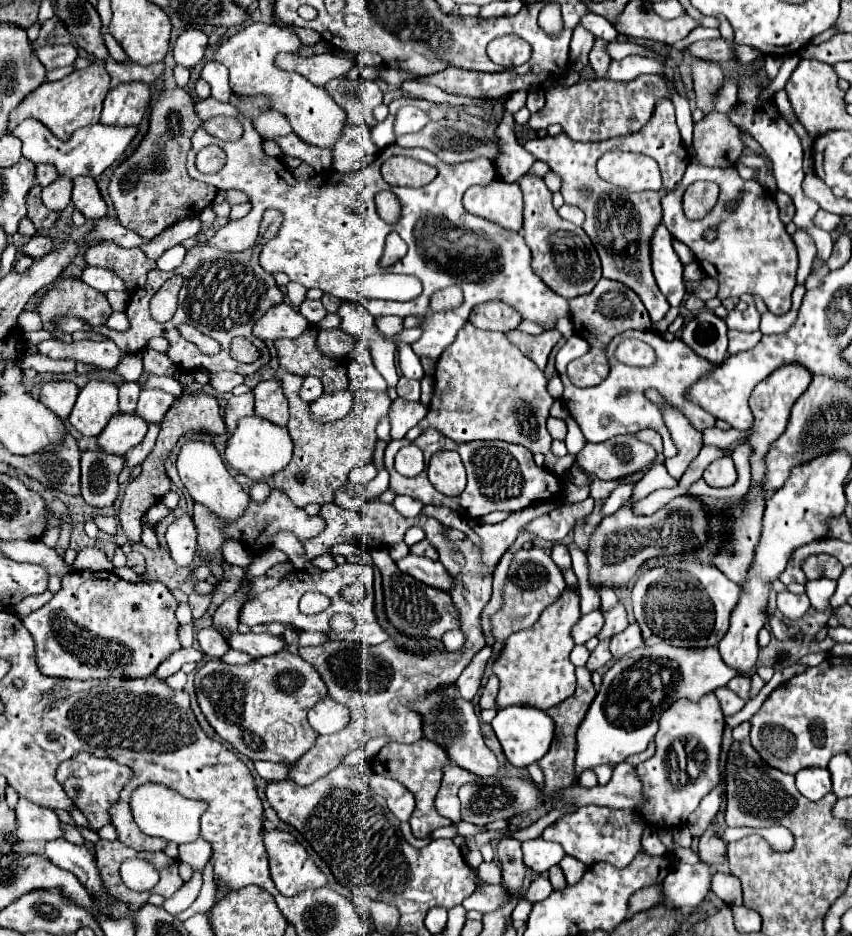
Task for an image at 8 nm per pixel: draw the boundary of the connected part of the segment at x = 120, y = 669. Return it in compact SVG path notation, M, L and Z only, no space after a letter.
M77 570L77 572L69 572L63 578L63 586L61 590L39 610L31 612L27 618L23 618L25 628L31 632L33 640L35 640L35 650L37 650L37 666L39 672L43 676L57 676L57 678L75 678L75 680L89 680L89 678L109 678L109 676L117 676L117 678L145 678L149 674L153 674L157 670L157 666L175 650L181 648L179 638L177 638L177 618L175 618L175 608L177 608L177 600L175 596L169 592L169 588L159 582L159 580L147 580L147 582L125 582L121 580L117 574L113 572L89 572L89 570Z

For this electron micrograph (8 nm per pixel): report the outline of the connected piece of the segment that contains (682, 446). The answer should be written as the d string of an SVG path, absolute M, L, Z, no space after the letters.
M663 406L663 418L665 418L671 438L679 450L679 454L675 458L667 460L665 466L673 478L679 478L685 472L685 466L689 466L689 462L703 448L701 432L695 430L691 426L691 422L687 422L687 418L683 418L683 414L679 414L679 410L671 410L671 406Z

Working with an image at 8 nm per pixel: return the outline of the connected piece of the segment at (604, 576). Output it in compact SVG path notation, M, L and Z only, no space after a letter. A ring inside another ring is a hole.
M679 496L653 516L635 516L631 514L631 506L633 502L627 502L615 514L605 516L591 536L587 558L589 558L589 578L595 588L599 588L601 584L611 588L623 586L635 576L637 568L649 558L699 548L707 538L705 510L697 498Z

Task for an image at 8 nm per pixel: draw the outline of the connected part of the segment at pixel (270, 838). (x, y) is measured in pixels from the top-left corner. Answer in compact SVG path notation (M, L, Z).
M265 830L263 842L269 854L271 878L283 896L295 896L307 888L327 884L325 874L289 832Z

